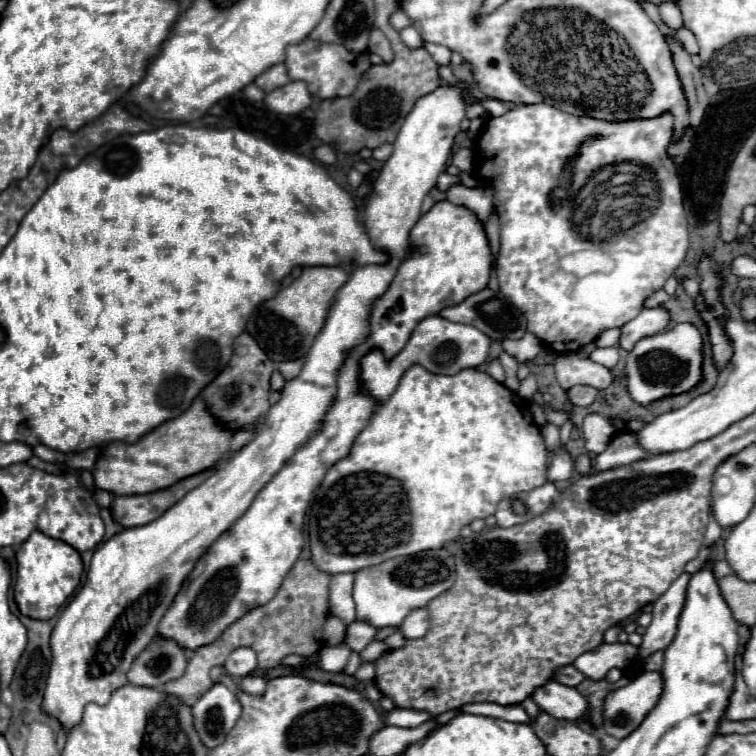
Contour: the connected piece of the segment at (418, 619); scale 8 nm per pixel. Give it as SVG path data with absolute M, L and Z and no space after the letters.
M414 609L400 625L400 631L404 633L406 639L420 639L422 635L426 635L428 629L430 629L430 621L426 609Z

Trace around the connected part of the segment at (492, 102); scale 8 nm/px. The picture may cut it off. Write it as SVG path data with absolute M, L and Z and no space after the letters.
M486 99L486 101L480 101L482 105L484 105L484 109L486 109L486 113L490 115L490 117L498 117L498 115L504 115L508 109L504 107L504 103L502 101L498 101L498 99Z

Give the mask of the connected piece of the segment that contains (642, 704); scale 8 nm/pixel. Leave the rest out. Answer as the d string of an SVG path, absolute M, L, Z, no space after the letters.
M644 671L626 687L612 691L604 705L604 731L612 737L624 739L638 729L646 715L656 707L662 687L662 673Z

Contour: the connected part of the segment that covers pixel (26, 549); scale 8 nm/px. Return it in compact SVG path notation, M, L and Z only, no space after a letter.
M34 531L26 543L16 551L18 577L14 587L14 599L22 615L32 619L52 619L60 605L74 593L80 583L80 575L84 571L80 553L64 541L42 535L42 531Z

